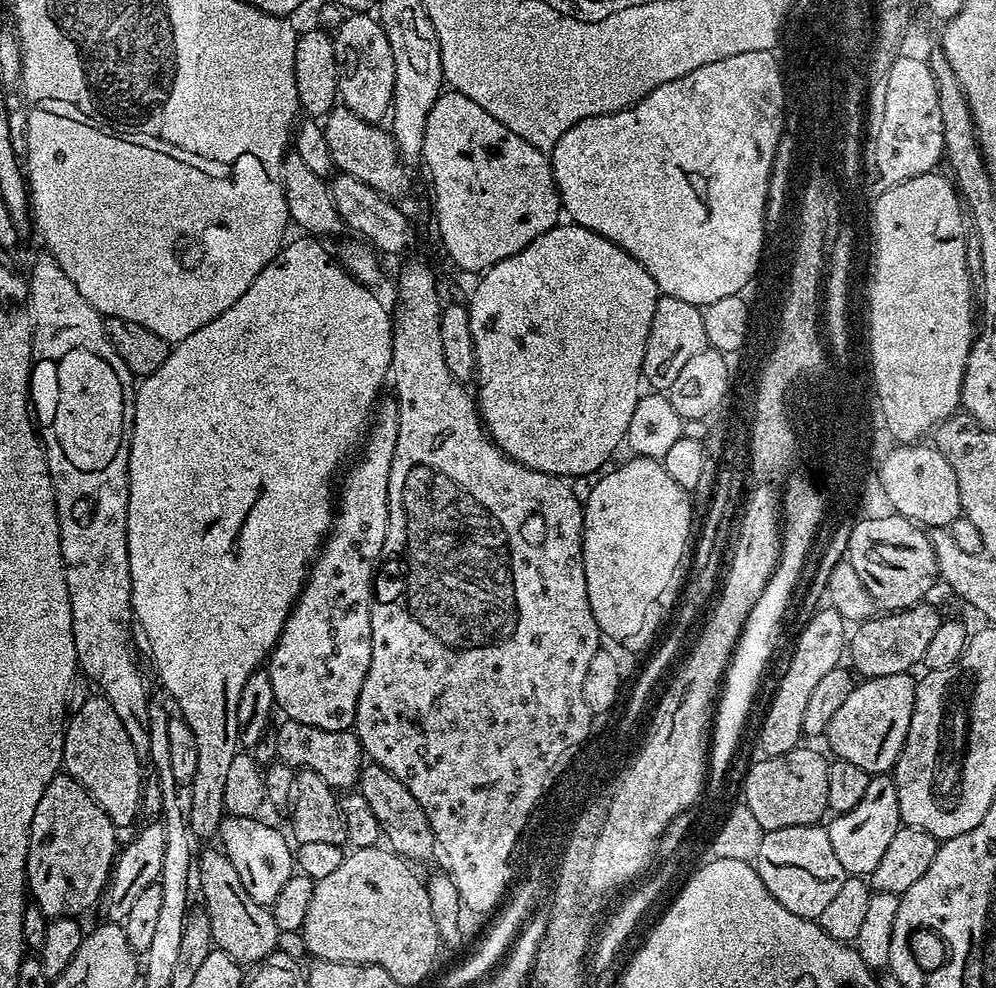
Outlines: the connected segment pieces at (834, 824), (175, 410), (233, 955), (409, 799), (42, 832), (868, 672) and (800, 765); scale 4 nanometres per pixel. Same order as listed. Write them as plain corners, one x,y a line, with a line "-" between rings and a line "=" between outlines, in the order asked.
873,775
866,786
866,794
862,794
862,802
858,802
854,810
833,815
831,819
826,824
830,846
834,846
834,855
838,862
842,862
844,873
861,878
871,877
878,862
882,862
882,854
886,854
894,834
902,826
898,810
898,790
891,775
=
307,234
297,235
297,240
289,239
280,249
280,253
275,256
270,263
250,282
250,290
230,306
218,318
206,322
202,330
194,330
185,340
179,341
169,351
166,362
154,374
143,377
139,381
136,390
136,405
134,406
134,426
132,427
132,441
130,442
130,458
128,459
128,513
126,514
126,550
128,551
128,573
130,574
130,586
132,587
132,615
135,623
140,623
140,628
144,631
144,636
148,639
148,648
152,651
152,660
156,663
156,672
160,675
160,680
164,683
163,691
167,693
180,707
179,715
189,724
193,731
194,739
198,748
198,768
190,783
192,790
192,804
190,808
191,815
196,818
204,817
204,804
208,808
216,808
216,812
225,812
224,810
224,791
226,790
226,774
230,770
230,762
238,754
238,737
236,735
236,715
238,714
238,698
242,694
242,686
246,684
246,678
254,674
267,661
272,647
278,642
278,638
284,629
284,623
290,613
292,605
296,603
296,597
304,589
304,582
308,575
308,569
312,567
313,560
316,559
317,552
320,551
330,529
334,524
334,484
332,488
332,479
336,476
336,467
340,463
343,465
361,447
362,437
367,433
370,427
370,417
378,404
378,397
381,395
380,387
384,380
389,379
390,365
392,362
392,317
389,309
384,309
384,304
375,296
373,289
367,284
359,284
356,279
350,275
343,264
339,263
335,255
332,256
323,248
319,239
313,238
=
219,847
208,848
201,856
199,853
194,872
197,877
200,875
200,892
204,895
202,907
210,918
212,942
219,951
241,966
256,964
277,951
280,931
272,917
271,907
250,898
246,886
242,886
238,873
234,871
234,865
225,858
=
365,763
360,770
358,792
366,798
371,813
378,820
383,839
388,839
386,844
391,851
409,862
428,860
432,852
434,856
437,846
430,822
422,806
418,806
418,798
414,798
414,794
410,794
410,790
406,790
406,786
402,786
402,782
398,782
392,772
387,772
385,768
374,763
=
57,774
38,801
38,810
30,822
30,846
28,847
28,874
26,888
36,899
36,904
45,912
45,917
79,917
92,903
101,899
112,870
112,861
118,851
118,830
107,814
95,804
88,792
71,776
=
921,602
913,608
876,614
871,619
857,623
851,629
850,639
846,644
847,659
852,659
851,671
860,678
911,673
912,667
923,661
926,646
930,646
941,619
942,613
938,609
931,608
928,602
=
798,746
781,756
757,759
744,775
742,802
765,832
782,830
786,826
820,824
825,819
828,812
826,782
829,761
824,760
822,753
804,747

